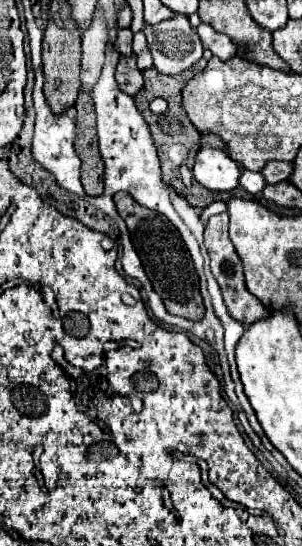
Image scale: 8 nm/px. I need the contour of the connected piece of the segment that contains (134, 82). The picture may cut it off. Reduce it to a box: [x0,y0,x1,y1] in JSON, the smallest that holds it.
[115,54,143,96]

